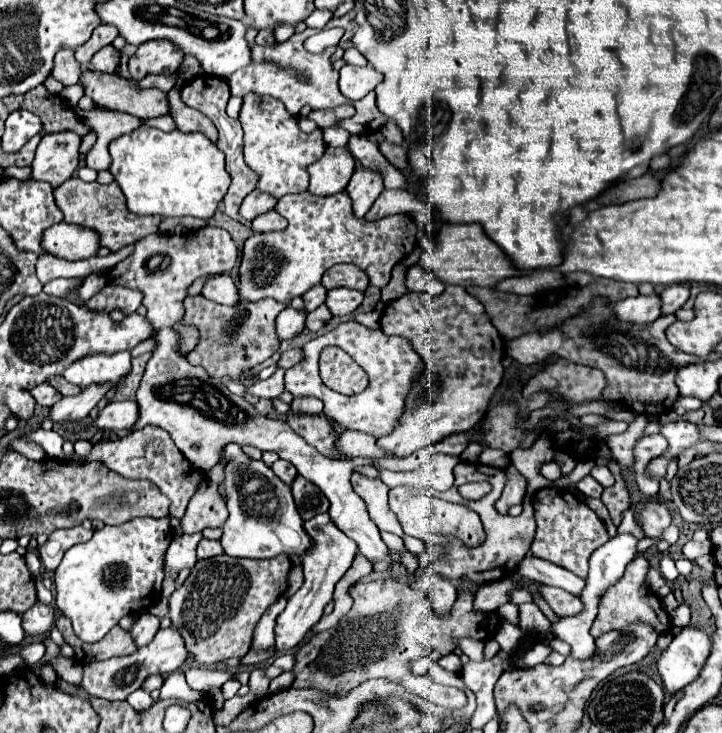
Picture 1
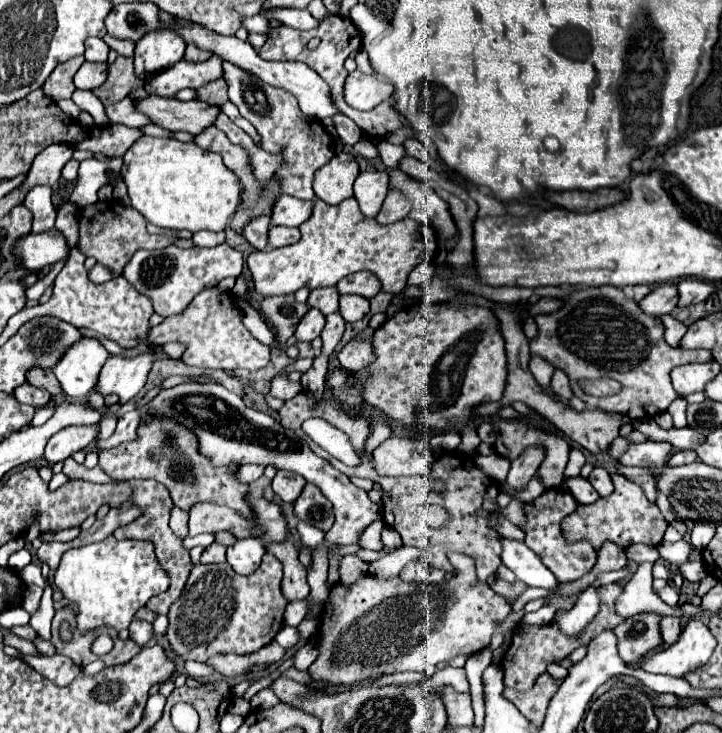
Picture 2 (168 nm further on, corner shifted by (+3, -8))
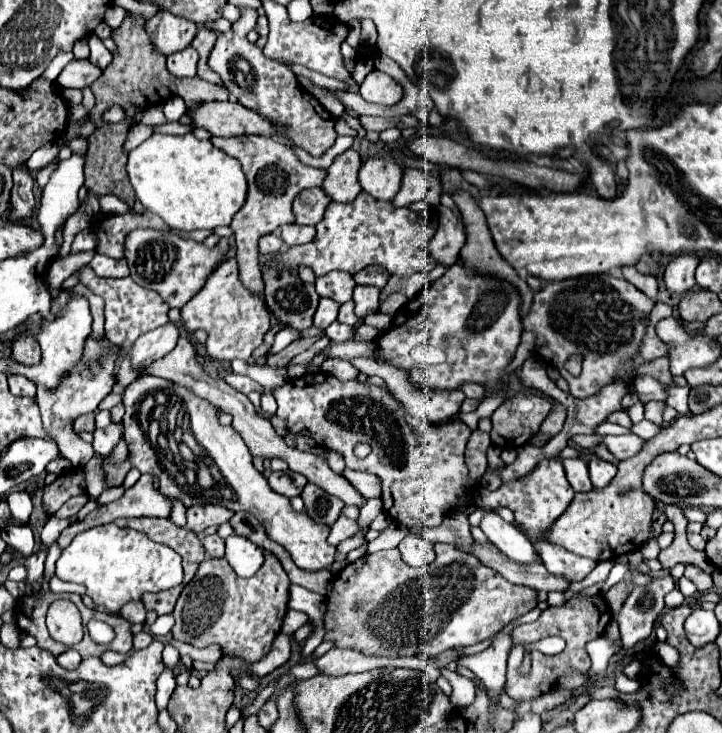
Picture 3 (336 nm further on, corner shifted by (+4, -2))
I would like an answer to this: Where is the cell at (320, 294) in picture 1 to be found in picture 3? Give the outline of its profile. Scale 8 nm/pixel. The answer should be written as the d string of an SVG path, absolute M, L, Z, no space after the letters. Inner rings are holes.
M330 272L326 276L316 278L316 290L320 296L328 296L340 304L352 300L352 292L354 292L354 278L346 272Z

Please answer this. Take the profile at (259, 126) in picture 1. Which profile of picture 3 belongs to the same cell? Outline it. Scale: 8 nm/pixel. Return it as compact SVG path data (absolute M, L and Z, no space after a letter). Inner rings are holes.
M240 8L240 18L232 22L232 28L218 36L208 66L222 78L224 86L230 94L238 98L238 102L246 108L256 110L258 114L270 118L284 134L284 138L292 140L296 146L302 146L312 156L322 156L336 140L336 118L326 112L320 102L308 92L298 86L292 70L282 62L274 62L262 54L262 48L248 42L248 32L256 26L258 12L254 8Z

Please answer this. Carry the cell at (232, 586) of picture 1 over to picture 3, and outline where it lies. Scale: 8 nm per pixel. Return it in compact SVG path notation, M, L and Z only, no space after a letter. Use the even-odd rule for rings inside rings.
M266 552L264 566L250 578L234 574L226 558L204 560L194 580L184 586L176 602L172 636L196 648L218 644L224 656L238 656L240 660L254 664L270 652L270 646L280 632L288 608L288 586L288 574L270 552Z

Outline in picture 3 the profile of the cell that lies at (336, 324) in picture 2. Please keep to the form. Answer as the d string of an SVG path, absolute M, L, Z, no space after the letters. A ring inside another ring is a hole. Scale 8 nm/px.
M350 300L350 302L346 302L346 304L342 304L340 314L338 314L338 322L350 324L350 326L354 326L354 324L358 322L358 316L354 314L354 302L352 302L352 300Z

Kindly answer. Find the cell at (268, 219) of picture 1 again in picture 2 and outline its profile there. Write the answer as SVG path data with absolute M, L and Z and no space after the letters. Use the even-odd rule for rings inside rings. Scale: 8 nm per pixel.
M271 226L269 234L267 234L267 248L281 248L281 246L289 246L293 242L297 242L301 238L297 228L287 228L287 226Z

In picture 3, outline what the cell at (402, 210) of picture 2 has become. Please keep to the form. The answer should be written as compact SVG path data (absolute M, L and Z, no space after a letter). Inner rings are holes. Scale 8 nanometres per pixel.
M408 168L404 170L400 192L394 196L392 202L396 206L410 206L412 202L426 200L430 206L438 206L440 194L442 194L440 178L434 178L428 172L416 168Z

